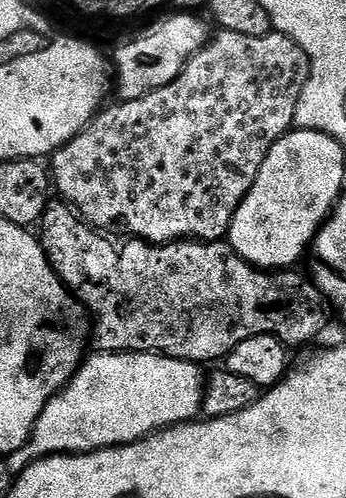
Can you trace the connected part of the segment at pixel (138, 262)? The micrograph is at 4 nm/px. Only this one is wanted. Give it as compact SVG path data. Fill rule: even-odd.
M64 201L50 202L45 210L44 218L39 223L39 238L41 246L45 248L45 255L49 259L49 264L57 270L57 276L64 281L77 297L77 302L82 308L86 307L91 314L97 318L95 323L95 339L97 335L96 350L101 353L152 353L154 355L166 355L169 359L182 359L188 363L206 365L212 359L224 360L236 345L241 341L259 335L278 335L285 345L291 349L296 349L309 341L314 342L316 337L329 320L329 314L325 311L325 298L318 289L316 283L310 278L305 278L291 269L277 271L271 274L266 270L257 268L239 257L236 250L230 247L225 241L178 241L175 243L147 243L143 239L130 238L130 243L125 243L122 247L116 247L109 239L104 239L90 224L86 223L74 208Z

